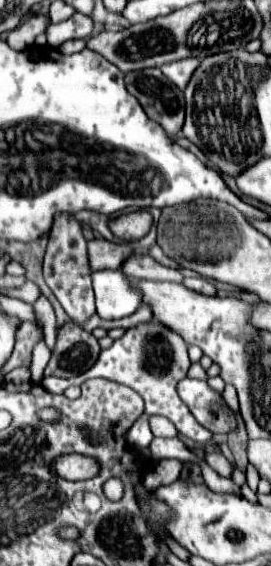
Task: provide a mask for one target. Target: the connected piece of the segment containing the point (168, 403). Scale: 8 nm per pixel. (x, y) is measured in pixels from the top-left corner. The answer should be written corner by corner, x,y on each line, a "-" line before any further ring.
152,319
148,323
140,323
132,329
128,329
120,339
116,339
112,343
112,347
108,347
100,353
96,365
92,369
88,369
86,373
76,375
72,379
46,377
42,381
42,387
48,389
50,393
64,393
70,385
82,385
84,381
94,379
94,377
104,377
104,379
128,385
146,403
142,417
128,431
128,443
132,447
146,449
150,445
150,441
152,441
150,417
154,417
154,415
162,415
166,419
170,419
180,435
184,435
184,437
188,437
196,443
208,443
212,439
212,433
208,429
204,429
192,417
190,409
184,405
184,401
180,401
180,397
176,393
176,385
178,385
178,381
182,381
188,375
190,365
192,363
190,363
190,357
188,357
188,351
186,351
186,341
178,333
172,333
172,329
168,329
166,325
160,325
160,321

